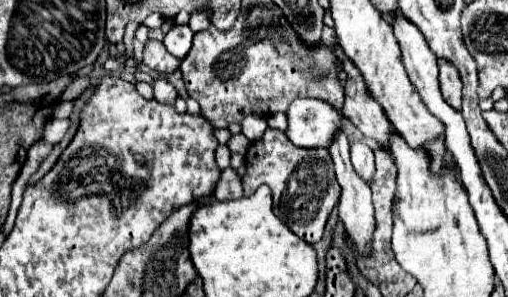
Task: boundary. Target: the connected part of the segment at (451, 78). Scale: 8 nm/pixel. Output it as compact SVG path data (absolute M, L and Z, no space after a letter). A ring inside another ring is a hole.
M438 58L438 68L440 68L440 88L442 88L442 96L444 100L460 110L460 92L462 92L462 80L458 74L458 68L448 62L446 58Z

